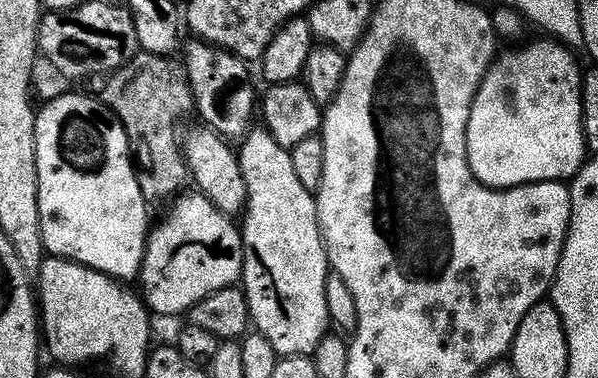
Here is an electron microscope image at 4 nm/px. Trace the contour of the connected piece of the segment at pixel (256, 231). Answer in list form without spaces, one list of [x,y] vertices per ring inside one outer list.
[[[249,128],[239,142],[238,156],[244,180],[244,221],[240,225],[240,238],[244,244],[242,288],[250,307],[251,324],[255,332],[270,339],[270,347],[274,347],[280,357],[311,355],[330,329],[326,307],[326,279],[330,266],[320,234],[313,190],[302,187],[294,166],[290,164],[288,150],[280,146],[268,129]]]

